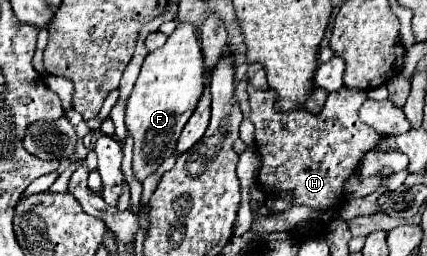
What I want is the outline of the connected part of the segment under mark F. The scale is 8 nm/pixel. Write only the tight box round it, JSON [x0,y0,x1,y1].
[125,22,203,182]

